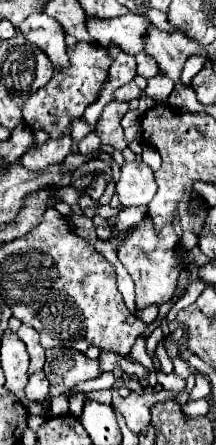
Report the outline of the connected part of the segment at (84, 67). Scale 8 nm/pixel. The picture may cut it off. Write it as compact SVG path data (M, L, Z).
M78 42L74 48L68 48L68 56L70 68L64 72L54 72L50 82L36 94L32 94L24 104L24 120L28 128L44 130L52 140L58 140L60 136L68 136L72 132L72 120L82 118L86 106L90 106L98 98L98 92L102 90L108 76L108 68L112 64L104 48L92 42Z

